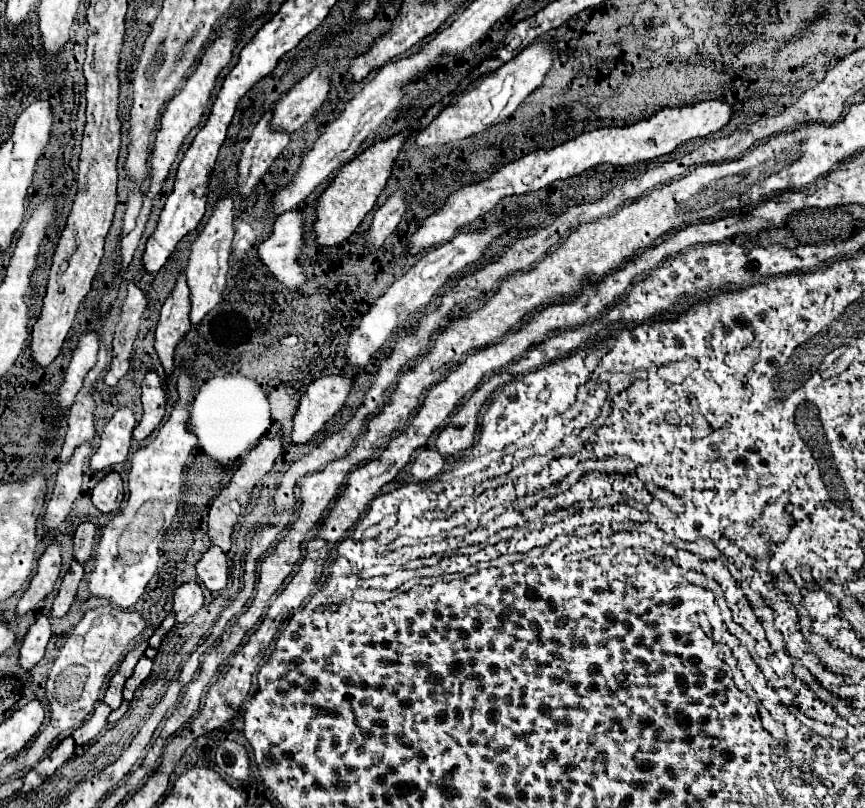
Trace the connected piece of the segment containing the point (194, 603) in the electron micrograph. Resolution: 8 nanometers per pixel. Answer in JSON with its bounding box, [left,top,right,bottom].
[174,582,204,622]

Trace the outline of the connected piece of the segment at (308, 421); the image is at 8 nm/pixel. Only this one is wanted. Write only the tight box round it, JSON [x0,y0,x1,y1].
[290,376,354,444]

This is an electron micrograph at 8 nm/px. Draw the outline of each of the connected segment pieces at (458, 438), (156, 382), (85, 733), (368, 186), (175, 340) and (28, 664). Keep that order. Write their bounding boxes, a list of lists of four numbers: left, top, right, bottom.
[[436,372,514,456],[132,372,166,442],[72,702,112,744],[314,130,412,248],[154,274,190,380],[20,616,52,670]]

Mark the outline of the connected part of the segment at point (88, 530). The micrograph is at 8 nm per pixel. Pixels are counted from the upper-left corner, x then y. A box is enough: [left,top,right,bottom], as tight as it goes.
[74,522,96,564]

